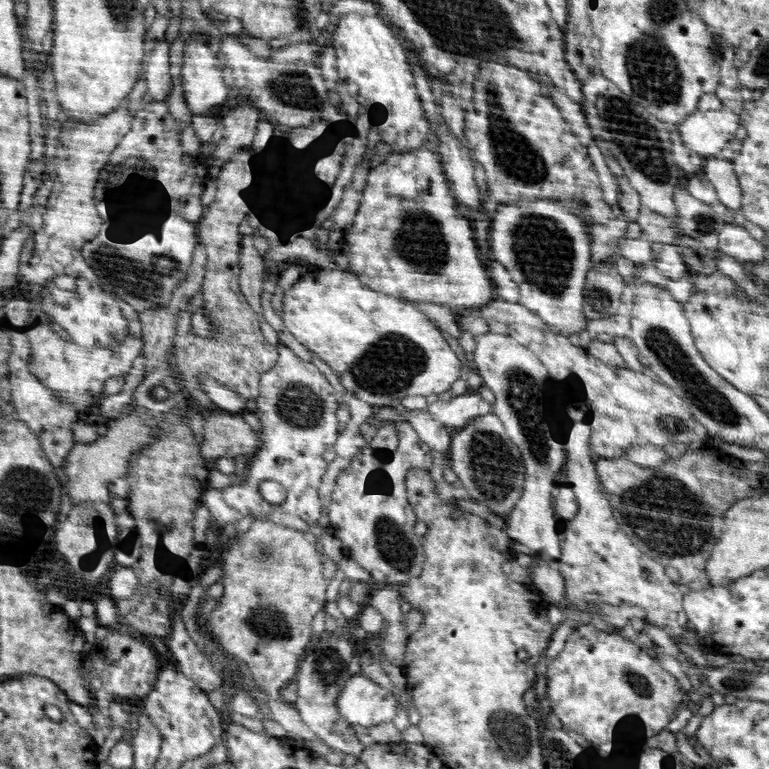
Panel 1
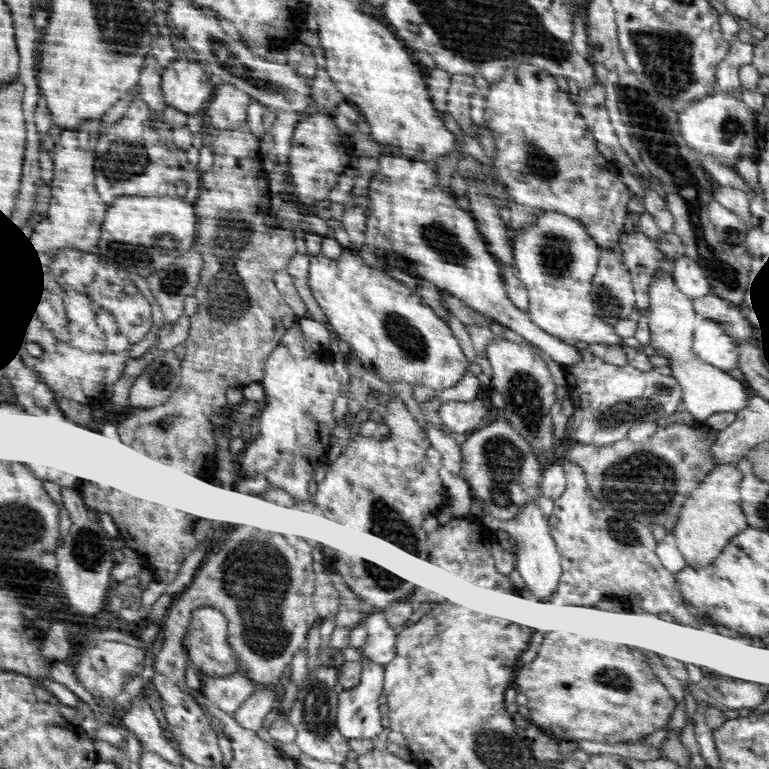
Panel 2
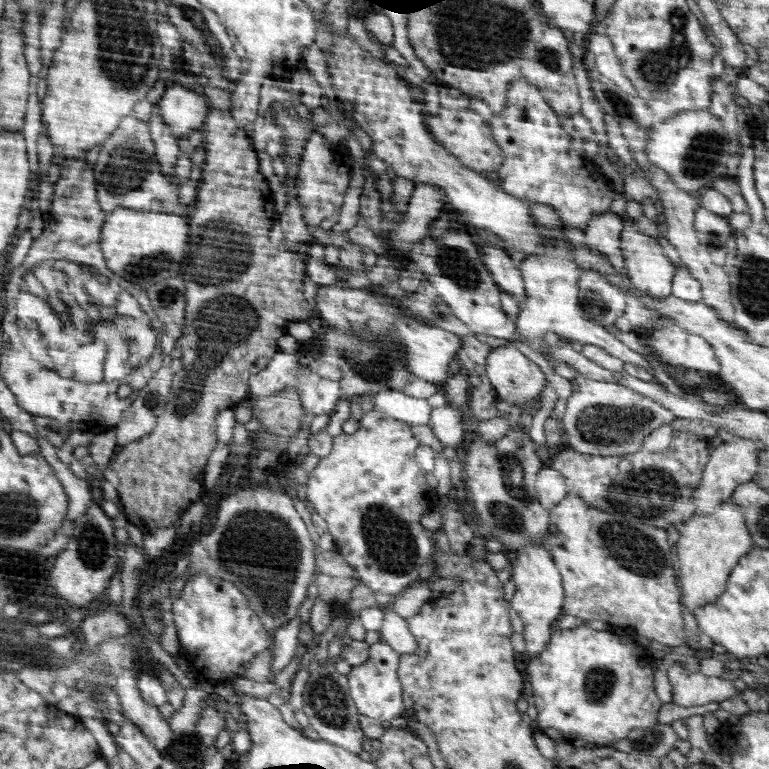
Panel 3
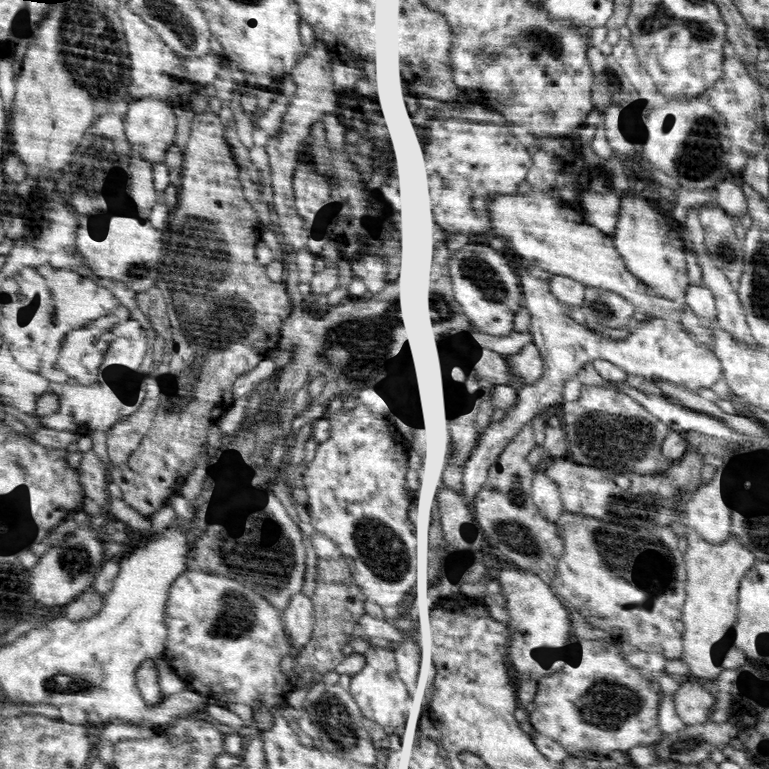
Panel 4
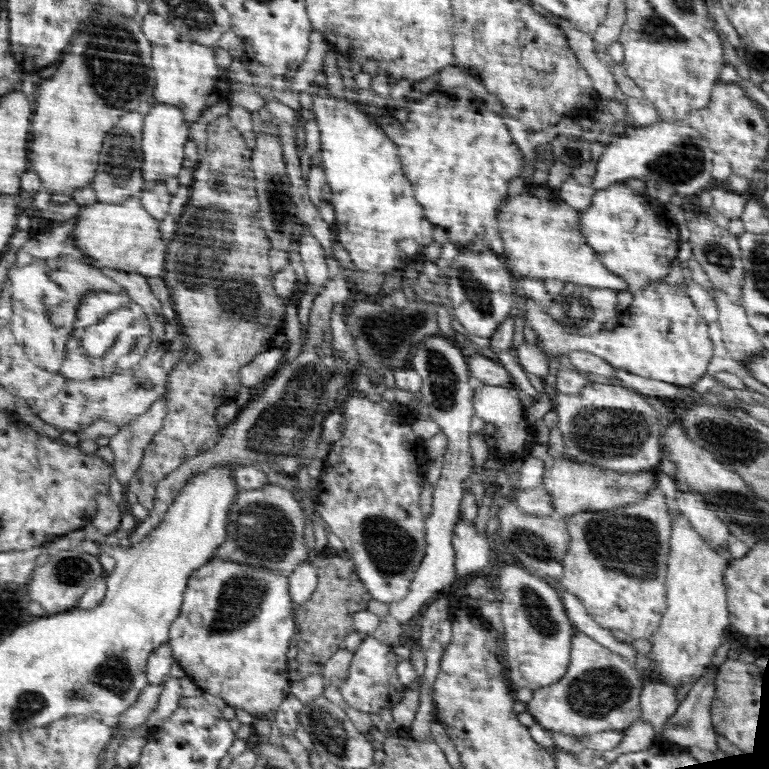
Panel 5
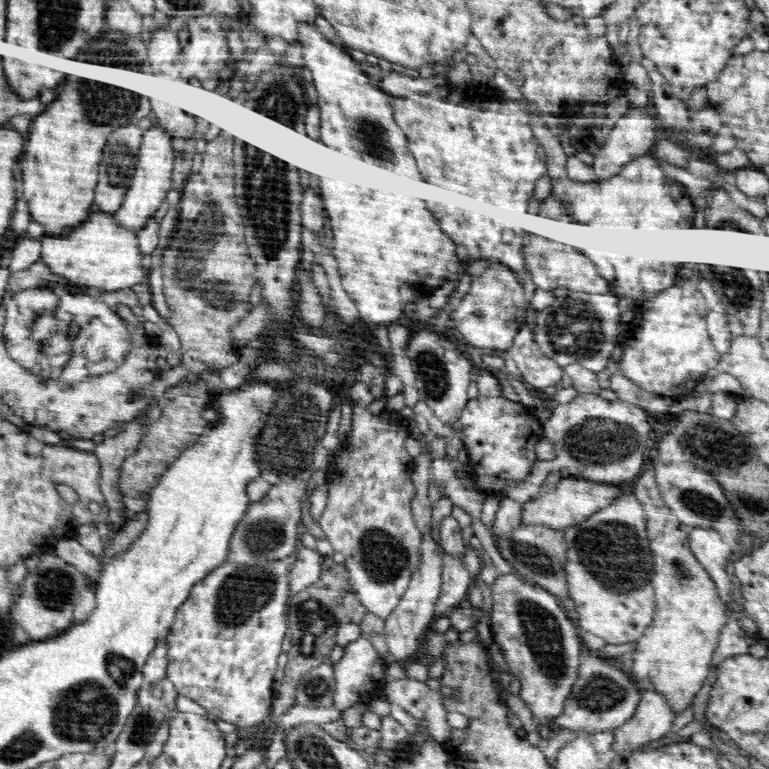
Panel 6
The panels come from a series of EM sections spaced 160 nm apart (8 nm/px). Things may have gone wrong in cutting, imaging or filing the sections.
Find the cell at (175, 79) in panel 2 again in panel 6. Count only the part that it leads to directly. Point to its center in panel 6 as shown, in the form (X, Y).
(154, 178)

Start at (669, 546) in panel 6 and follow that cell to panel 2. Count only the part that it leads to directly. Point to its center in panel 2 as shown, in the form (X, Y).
(713, 514)

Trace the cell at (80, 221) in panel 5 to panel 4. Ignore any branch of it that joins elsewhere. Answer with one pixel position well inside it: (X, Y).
(124, 247)

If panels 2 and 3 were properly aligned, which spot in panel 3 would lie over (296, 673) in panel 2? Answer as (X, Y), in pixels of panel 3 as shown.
(306, 646)

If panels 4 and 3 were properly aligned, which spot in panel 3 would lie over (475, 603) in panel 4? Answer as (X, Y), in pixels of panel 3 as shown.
(476, 597)

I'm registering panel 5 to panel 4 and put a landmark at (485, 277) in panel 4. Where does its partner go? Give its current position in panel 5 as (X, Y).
(471, 278)

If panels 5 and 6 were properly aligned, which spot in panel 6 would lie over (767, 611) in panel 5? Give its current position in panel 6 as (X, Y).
(768, 613)

